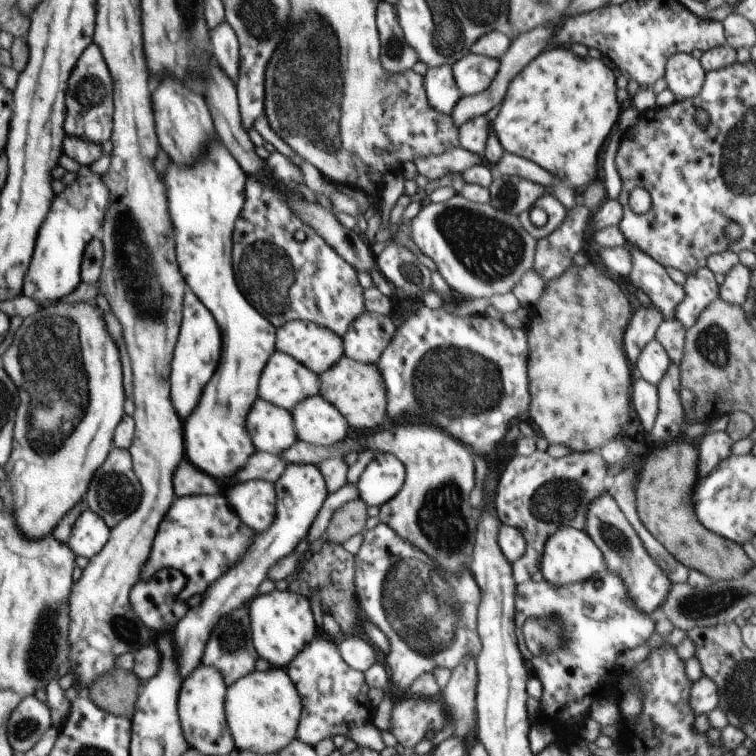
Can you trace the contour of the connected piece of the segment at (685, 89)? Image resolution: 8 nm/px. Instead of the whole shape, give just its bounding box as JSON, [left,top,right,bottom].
[663,53,706,100]

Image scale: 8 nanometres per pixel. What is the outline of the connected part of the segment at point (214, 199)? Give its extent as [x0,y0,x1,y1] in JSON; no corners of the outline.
[164,140,277,480]

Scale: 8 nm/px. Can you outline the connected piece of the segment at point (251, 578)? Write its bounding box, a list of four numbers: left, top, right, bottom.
[173,463,328,678]

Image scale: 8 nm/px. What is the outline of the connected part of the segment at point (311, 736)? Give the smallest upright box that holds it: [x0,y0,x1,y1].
[285,634,386,753]

